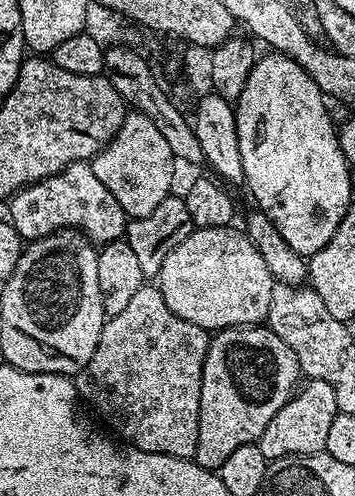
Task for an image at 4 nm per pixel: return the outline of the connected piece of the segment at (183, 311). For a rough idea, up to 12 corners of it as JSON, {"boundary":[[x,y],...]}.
{"boundary":[[196,228],[163,261],[167,309],[210,333],[268,320],[244,230]]}

